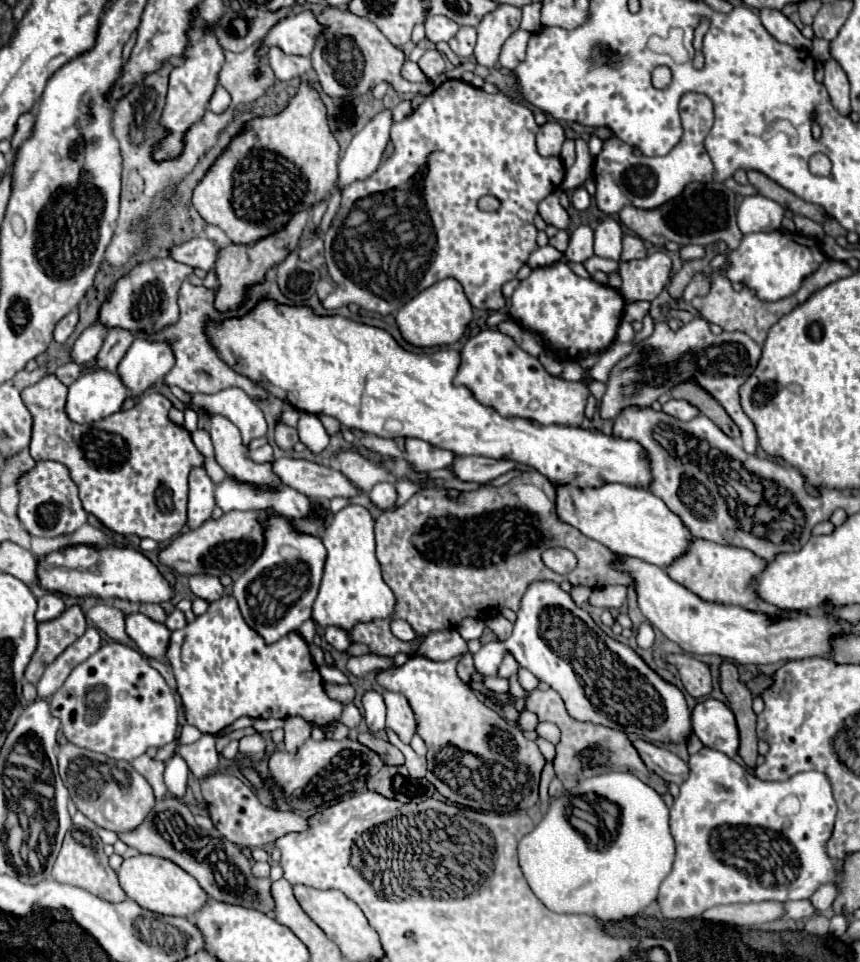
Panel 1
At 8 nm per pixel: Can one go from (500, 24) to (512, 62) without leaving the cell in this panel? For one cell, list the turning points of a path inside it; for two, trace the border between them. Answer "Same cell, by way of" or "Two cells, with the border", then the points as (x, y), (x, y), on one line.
Two cells, with the border (498, 65), (498, 60), (506, 40), (516, 30), (520, 29)

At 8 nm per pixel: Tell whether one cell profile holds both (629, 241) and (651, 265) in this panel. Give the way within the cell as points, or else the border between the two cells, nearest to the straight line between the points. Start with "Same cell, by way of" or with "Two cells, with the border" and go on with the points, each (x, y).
Two cells, with the border (620, 262), (630, 260), (642, 260), (642, 258), (645, 258), (649, 253)

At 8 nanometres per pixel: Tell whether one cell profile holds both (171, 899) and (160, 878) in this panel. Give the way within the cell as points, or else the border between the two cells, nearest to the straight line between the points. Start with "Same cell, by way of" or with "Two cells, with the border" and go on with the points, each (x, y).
Same cell, by way of (165, 889)

